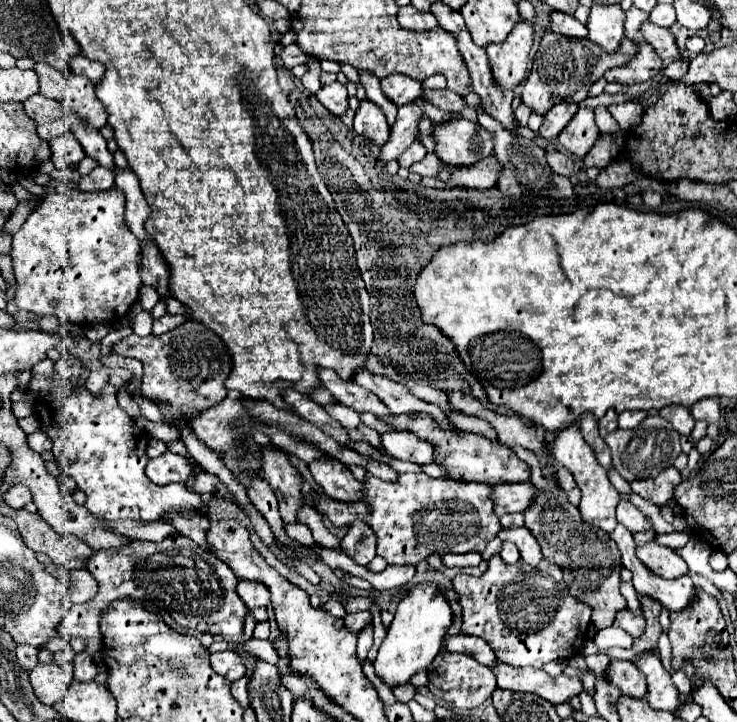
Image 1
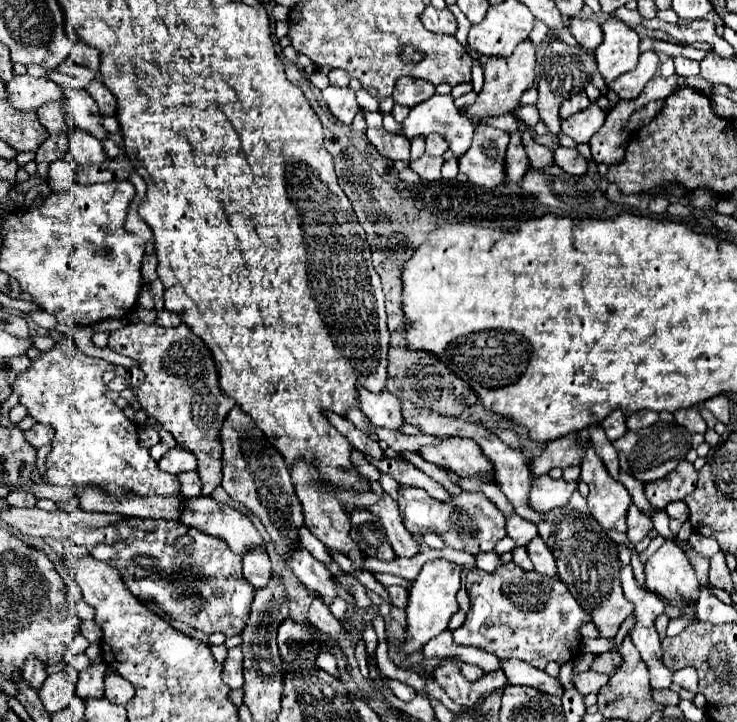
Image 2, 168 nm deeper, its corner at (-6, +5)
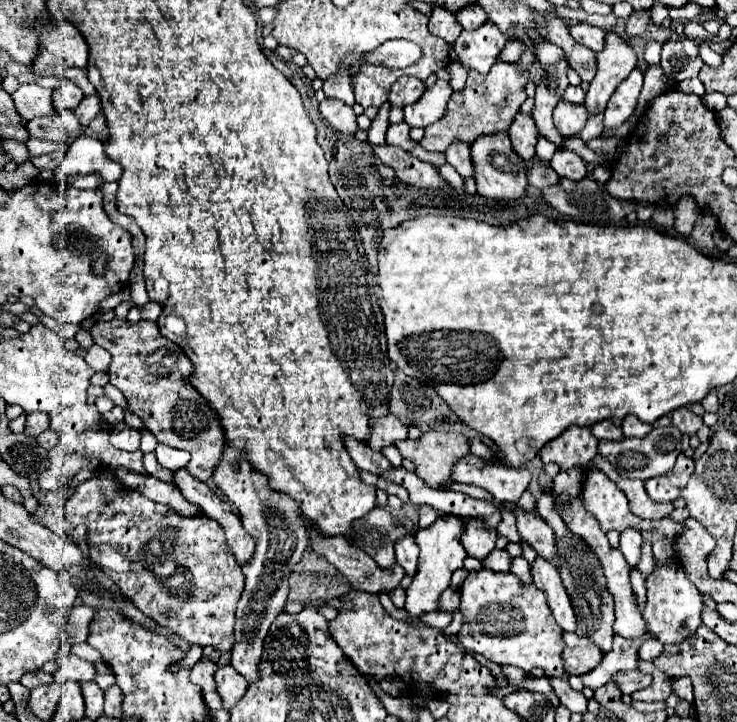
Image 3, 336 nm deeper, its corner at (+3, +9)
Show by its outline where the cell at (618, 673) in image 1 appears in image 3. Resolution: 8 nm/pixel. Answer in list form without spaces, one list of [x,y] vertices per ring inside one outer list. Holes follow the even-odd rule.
[[[595,644],[563,648],[563,664],[565,664],[567,674],[583,676],[583,674],[587,674],[587,670],[593,670],[601,662],[601,658],[603,658],[603,654]]]

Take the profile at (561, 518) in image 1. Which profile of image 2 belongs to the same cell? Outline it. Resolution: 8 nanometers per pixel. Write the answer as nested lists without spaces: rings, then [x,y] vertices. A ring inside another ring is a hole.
[[[560,506],[544,512],[544,522],[538,526],[540,538],[552,550],[558,576],[568,586],[570,594],[584,606],[584,610],[592,616],[602,638],[614,638],[624,618],[632,612],[632,602],[628,602],[622,594],[620,586],[620,558],[618,548],[608,536],[608,532],[590,516],[582,514],[570,506]]]

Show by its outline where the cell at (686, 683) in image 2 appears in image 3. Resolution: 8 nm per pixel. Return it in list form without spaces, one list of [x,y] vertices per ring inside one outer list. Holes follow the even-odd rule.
[[[675,678],[673,680],[673,694],[679,700],[687,700],[689,704],[693,704],[693,686],[689,678]]]

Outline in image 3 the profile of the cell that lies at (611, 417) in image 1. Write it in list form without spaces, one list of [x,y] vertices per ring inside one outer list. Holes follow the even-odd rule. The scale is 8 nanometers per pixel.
[[[601,420],[591,428],[593,436],[597,436],[599,440],[623,440],[623,432],[621,428],[617,428],[611,420]]]

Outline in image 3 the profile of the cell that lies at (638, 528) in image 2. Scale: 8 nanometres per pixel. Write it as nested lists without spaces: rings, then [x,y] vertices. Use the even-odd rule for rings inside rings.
[[[623,530],[621,532],[621,552],[629,564],[629,568],[637,568],[639,558],[641,558],[641,532],[639,530]]]

